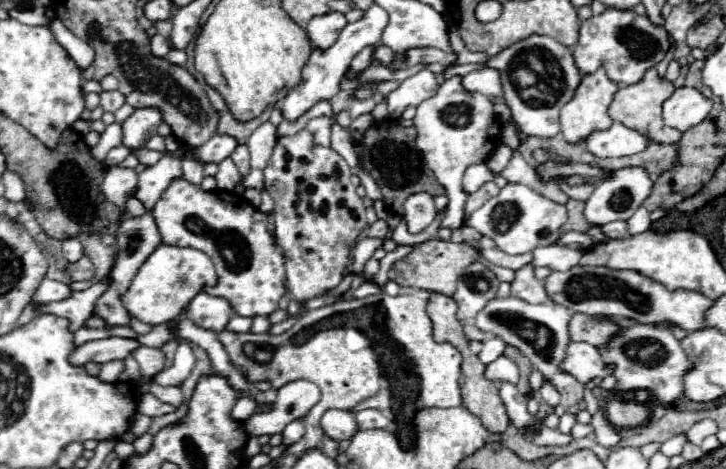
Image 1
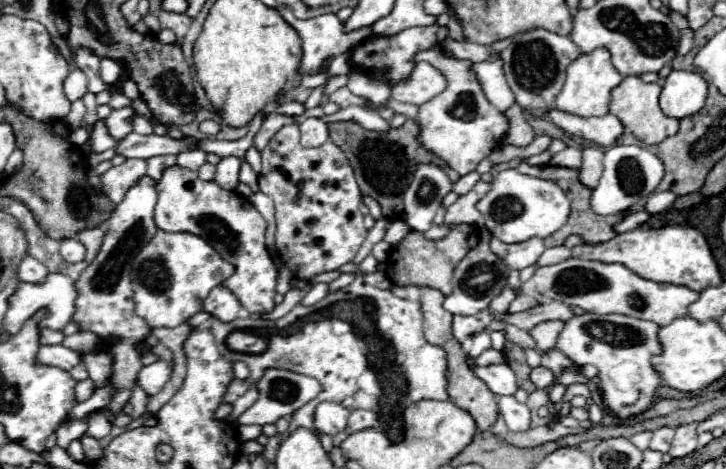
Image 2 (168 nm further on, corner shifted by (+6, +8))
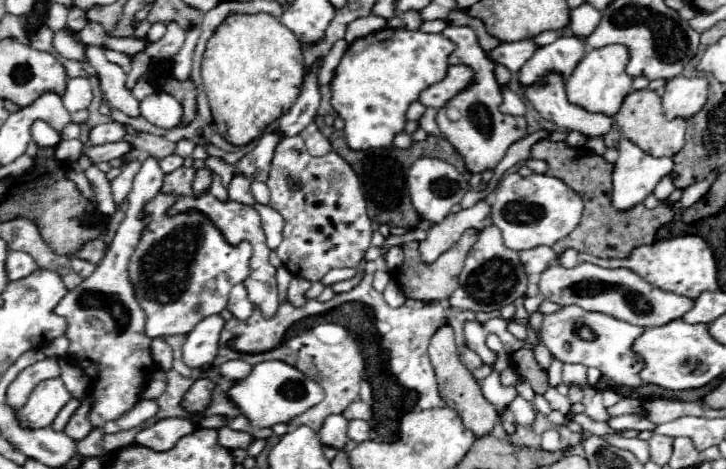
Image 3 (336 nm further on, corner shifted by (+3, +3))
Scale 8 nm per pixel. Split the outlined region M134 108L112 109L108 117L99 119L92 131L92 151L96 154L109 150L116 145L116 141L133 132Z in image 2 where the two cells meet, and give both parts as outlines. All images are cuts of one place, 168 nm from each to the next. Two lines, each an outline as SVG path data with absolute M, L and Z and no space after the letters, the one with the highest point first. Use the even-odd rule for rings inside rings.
M131 105L125 108L112 109L108 117L103 119L108 134L118 141L133 132L134 114L135 110Z
M99 119L96 122L96 127L92 131L92 151L96 154L109 150L109 148L116 145L116 141L110 134L108 134L107 128L104 126L103 119Z

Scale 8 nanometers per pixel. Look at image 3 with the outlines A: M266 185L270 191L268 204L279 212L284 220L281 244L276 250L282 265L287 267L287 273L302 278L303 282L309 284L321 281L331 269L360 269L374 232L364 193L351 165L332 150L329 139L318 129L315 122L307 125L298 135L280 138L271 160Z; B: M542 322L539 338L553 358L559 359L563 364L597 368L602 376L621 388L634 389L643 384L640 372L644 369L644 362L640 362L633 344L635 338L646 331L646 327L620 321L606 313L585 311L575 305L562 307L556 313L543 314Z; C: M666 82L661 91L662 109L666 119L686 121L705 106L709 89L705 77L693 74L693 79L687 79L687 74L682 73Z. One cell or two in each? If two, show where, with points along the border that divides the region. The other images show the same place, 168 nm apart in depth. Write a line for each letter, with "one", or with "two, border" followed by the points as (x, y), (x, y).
A: two, border (298, 135), (311, 154), (322, 155), (331, 149)
B: one
C: one

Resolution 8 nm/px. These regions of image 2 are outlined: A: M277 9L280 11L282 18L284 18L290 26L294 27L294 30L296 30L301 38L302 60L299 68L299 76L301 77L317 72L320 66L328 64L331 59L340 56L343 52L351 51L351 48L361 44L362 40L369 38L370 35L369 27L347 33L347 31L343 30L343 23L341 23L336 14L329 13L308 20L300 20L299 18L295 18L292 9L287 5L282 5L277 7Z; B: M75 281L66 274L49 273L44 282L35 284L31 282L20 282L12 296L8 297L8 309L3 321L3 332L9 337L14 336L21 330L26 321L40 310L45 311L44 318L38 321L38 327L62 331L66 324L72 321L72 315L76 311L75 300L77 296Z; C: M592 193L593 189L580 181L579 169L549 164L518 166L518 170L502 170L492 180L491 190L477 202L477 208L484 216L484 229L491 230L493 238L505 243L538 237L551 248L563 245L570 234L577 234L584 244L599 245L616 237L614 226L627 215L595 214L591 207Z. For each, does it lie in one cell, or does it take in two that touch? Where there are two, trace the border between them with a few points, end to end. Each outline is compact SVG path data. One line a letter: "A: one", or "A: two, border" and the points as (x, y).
A: one
B: one
C: two, border (518, 170), (550, 179), (570, 201), (571, 211), (565, 223), (544, 239)

